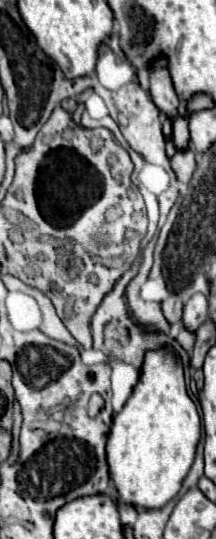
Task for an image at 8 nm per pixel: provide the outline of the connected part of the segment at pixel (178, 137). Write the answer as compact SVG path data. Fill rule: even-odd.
M178 116L172 124L172 142L178 152L186 152L190 148L190 134L188 134L188 118Z

